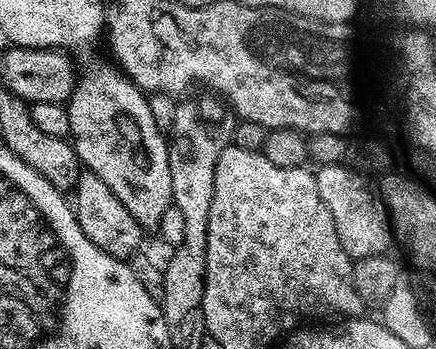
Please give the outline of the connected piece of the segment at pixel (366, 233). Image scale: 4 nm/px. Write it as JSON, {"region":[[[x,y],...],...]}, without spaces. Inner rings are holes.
{"region":[[[320,165],[315,168],[318,197],[326,205],[334,221],[334,229],[342,249],[353,260],[387,252],[390,235],[386,226],[386,215],[378,202],[377,196],[364,184],[363,174],[351,167],[338,165]],[[377,203],[377,204],[376,204]]]}

